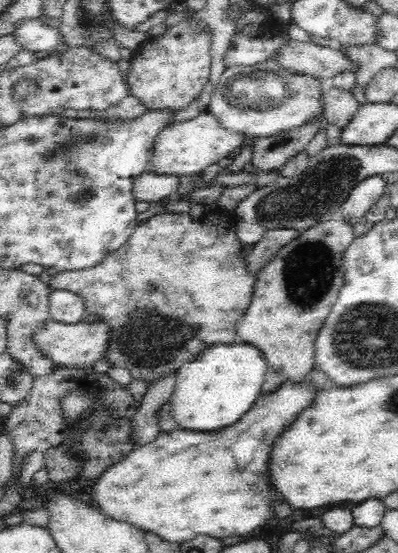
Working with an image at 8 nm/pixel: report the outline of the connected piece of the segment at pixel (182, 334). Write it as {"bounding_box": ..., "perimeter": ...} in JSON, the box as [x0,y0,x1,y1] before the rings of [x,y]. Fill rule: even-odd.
{"bounding_box":[47,214,258,384],"perimeter":[[[189,214],[155,215],[143,221],[141,225],[138,225],[134,233],[130,237],[127,237],[126,245],[122,246],[111,256],[108,256],[103,262],[88,269],[59,272],[52,277],[52,280],[47,286],[49,289],[65,289],[82,297],[85,304],[86,315],[93,313],[93,315],[99,316],[100,321],[112,327],[112,337],[109,341],[107,352],[103,357],[107,358],[111,363],[111,367],[124,367],[125,369],[129,369],[131,379],[143,379],[143,381],[150,384],[171,372],[175,372],[186,363],[193,361],[198,354],[205,351],[209,346],[215,344],[231,344],[237,340],[236,325],[238,324],[238,320],[244,315],[243,313],[249,308],[249,305],[251,305],[254,283],[258,275],[258,271],[251,272],[246,265],[246,256],[242,243],[236,235],[237,221],[236,217],[231,219],[231,215],[211,215],[209,219],[203,217],[203,219],[199,219],[199,221],[193,221]],[[181,261],[183,261],[183,263],[187,261],[187,265],[189,265],[187,269],[189,269],[189,271],[171,271],[173,267],[181,265]]]}

